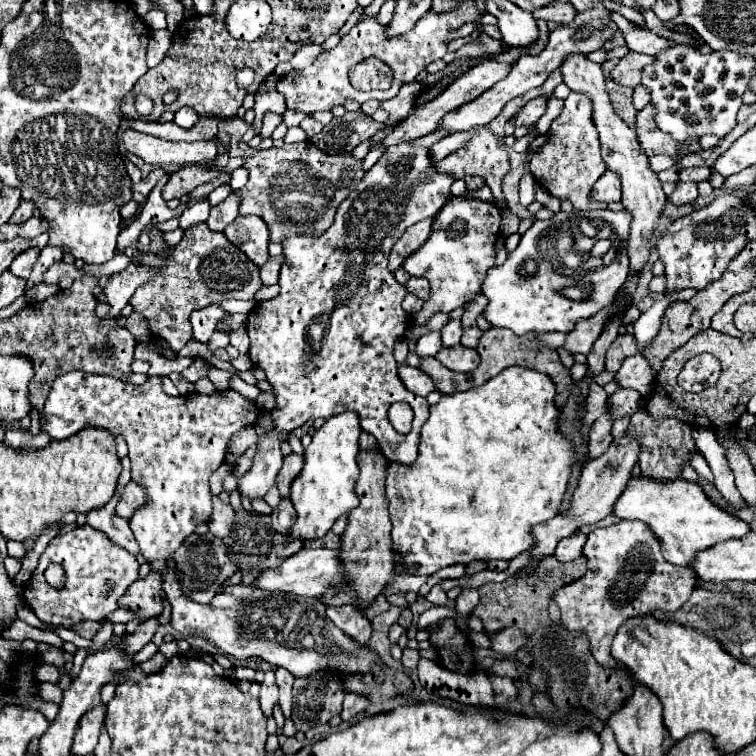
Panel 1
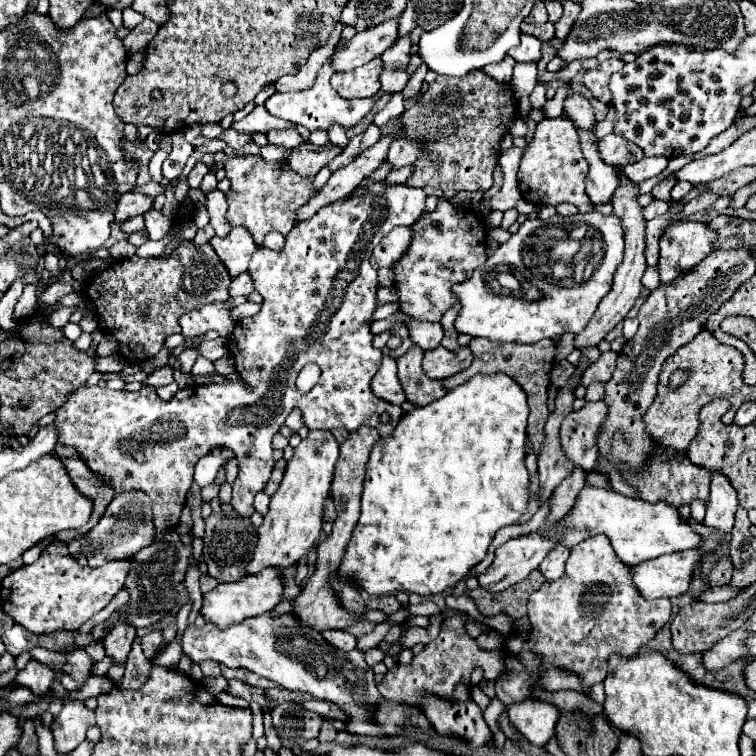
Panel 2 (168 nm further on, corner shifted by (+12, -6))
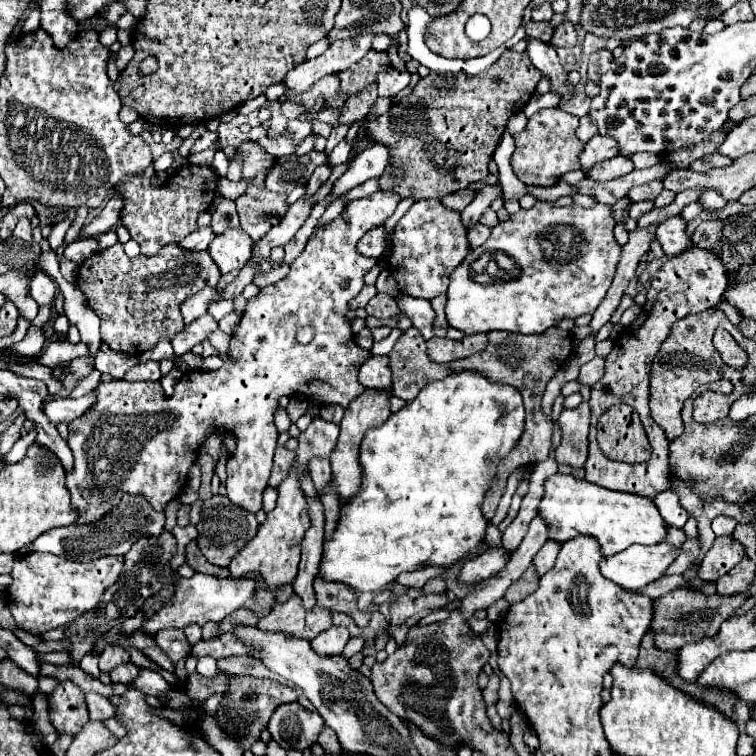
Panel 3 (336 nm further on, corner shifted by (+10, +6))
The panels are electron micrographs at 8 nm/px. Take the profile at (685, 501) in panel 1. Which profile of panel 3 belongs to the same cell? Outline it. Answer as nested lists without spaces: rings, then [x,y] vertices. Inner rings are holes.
[[[554,474],[544,484],[546,492],[542,502],[538,504],[540,518],[548,524],[548,536],[558,542],[566,542],[580,534],[594,536],[602,552],[612,556],[616,552],[626,550],[632,544],[660,544],[668,538],[668,524],[660,516],[660,510],[650,498],[634,496],[628,492],[614,492],[588,480],[580,480],[566,474]]]

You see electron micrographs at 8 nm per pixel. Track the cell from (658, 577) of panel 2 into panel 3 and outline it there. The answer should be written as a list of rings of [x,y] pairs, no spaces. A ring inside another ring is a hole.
[[[668,542],[654,546],[634,544],[624,552],[604,558],[600,570],[608,580],[614,580],[622,588],[640,590],[662,578],[676,556],[678,550]]]

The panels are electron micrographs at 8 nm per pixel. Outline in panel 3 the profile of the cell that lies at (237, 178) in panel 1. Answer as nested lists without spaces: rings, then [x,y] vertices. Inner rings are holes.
[[[222,150],[216,152],[214,162],[212,162],[212,170],[214,170],[218,176],[226,176],[226,172],[228,172],[228,158],[226,158],[226,154],[224,154]]]

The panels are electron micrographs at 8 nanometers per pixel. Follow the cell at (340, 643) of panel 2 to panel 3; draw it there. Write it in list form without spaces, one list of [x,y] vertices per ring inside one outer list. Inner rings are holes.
[[[332,626],[326,632],[320,632],[312,640],[312,648],[318,654],[332,656],[332,654],[340,654],[344,650],[344,646],[346,646],[348,640],[350,640],[350,634],[348,634],[346,626]]]

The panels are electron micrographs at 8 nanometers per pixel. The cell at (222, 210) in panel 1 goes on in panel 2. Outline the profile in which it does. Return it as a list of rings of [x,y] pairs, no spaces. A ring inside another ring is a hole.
[[[208,224],[206,228],[202,228],[202,230],[198,230],[198,232],[196,232],[196,236],[194,236],[194,240],[192,240],[192,242],[194,242],[194,246],[196,246],[196,248],[200,248],[200,246],[204,246],[206,242],[210,242],[212,238],[214,238],[214,230],[212,230],[212,226]]]

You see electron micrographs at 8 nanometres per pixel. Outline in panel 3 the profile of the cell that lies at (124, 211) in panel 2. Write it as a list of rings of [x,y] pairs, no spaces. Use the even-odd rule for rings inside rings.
[[[118,192],[108,200],[106,208],[88,224],[82,228],[82,236],[100,236],[112,228],[116,228],[118,218],[122,212],[122,196],[118,196]]]

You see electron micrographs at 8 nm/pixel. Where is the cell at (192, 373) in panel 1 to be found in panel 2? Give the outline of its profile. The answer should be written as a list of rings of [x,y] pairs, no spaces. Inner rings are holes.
[[[166,366],[166,368],[160,368],[160,370],[152,372],[142,384],[144,384],[144,386],[152,386],[152,388],[160,388],[160,386],[166,386],[166,384],[170,384],[170,382],[174,382],[174,378],[172,378],[172,368]]]

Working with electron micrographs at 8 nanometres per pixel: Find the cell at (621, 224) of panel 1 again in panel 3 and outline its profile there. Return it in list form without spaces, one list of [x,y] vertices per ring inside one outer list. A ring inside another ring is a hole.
[[[536,202],[530,210],[518,210],[510,220],[492,228],[490,238],[474,248],[450,274],[448,324],[464,334],[490,330],[540,334],[556,326],[562,318],[594,314],[614,280],[616,264],[622,256],[622,246],[614,238],[614,226],[612,206],[602,202],[592,208],[560,208],[548,202]],[[552,226],[570,226],[582,236],[580,256],[574,262],[552,264],[544,260],[538,236],[548,234]]]

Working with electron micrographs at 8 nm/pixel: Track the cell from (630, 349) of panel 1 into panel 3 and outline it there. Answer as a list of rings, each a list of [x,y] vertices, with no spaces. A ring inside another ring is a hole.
[[[594,356],[590,362],[586,362],[586,364],[580,368],[578,382],[580,382],[580,384],[588,384],[588,386],[596,384],[596,382],[604,376],[604,372],[606,372],[604,362],[606,362],[606,360],[604,360],[602,356]]]

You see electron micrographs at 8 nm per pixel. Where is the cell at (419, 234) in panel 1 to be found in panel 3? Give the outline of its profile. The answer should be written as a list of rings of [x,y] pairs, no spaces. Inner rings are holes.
[[[384,226],[366,232],[366,236],[362,236],[362,240],[358,242],[358,252],[372,258],[380,258],[386,252],[386,248],[388,248],[388,232]]]

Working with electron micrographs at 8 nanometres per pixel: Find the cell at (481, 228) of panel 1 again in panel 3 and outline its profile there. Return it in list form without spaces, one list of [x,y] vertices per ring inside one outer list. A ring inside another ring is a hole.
[[[418,200],[400,218],[390,236],[390,272],[396,278],[400,290],[414,298],[432,300],[446,294],[450,272],[468,256],[468,228],[464,226],[460,212],[446,208],[440,200]]]

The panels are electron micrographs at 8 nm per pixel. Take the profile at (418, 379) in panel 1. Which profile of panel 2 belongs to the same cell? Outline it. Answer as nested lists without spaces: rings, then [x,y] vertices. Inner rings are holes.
[[[384,356],[378,372],[370,382],[370,390],[374,392],[374,396],[388,400],[390,404],[396,404],[396,406],[400,406],[406,400],[400,388],[400,380],[396,376],[396,360],[392,360],[390,356]]]

